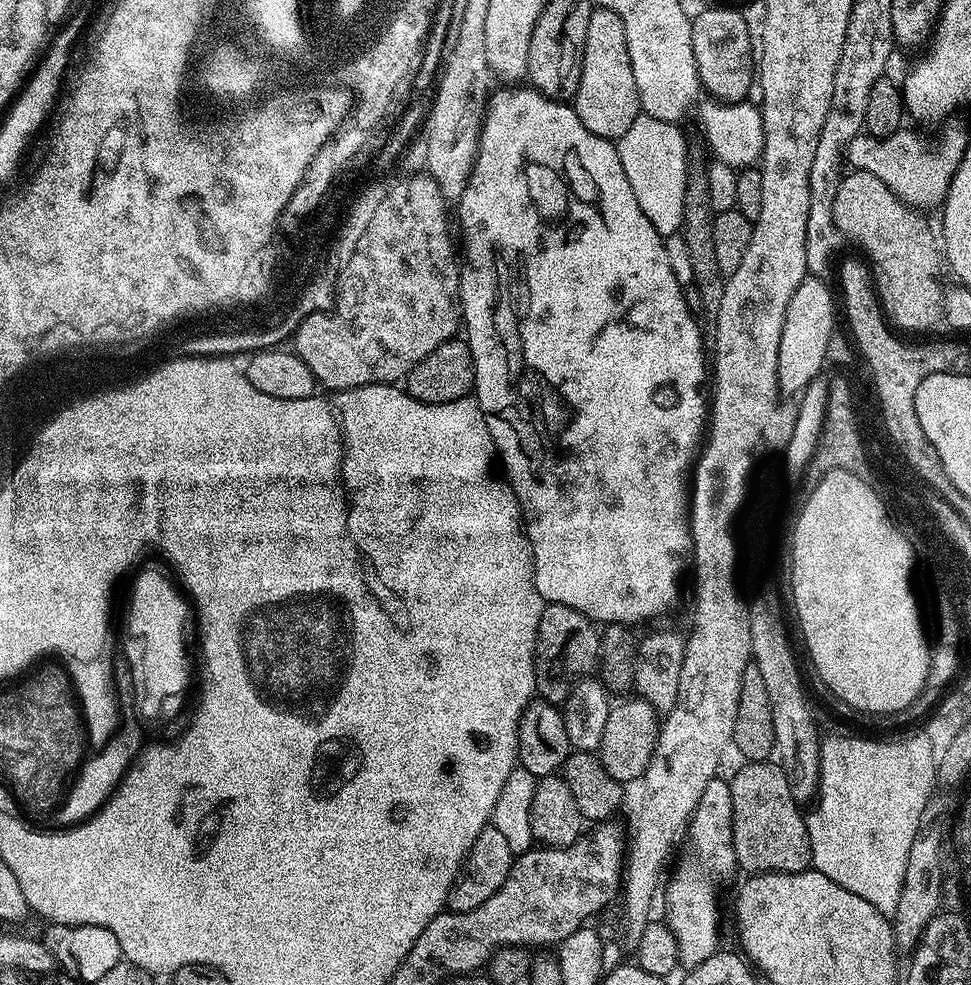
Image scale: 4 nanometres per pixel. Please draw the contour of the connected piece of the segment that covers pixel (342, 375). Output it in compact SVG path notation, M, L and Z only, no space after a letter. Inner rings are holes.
M427 174L392 176L389 180L381 178L373 182L371 191L361 194L359 204L356 204L352 224L368 224L368 228L364 228L364 240L360 240L360 248L356 248L356 256L352 256L352 264L348 264L348 276L344 276L344 284L336 284L336 288L344 288L344 296L352 296L352 288L356 288L356 296L364 296L364 300L360 300L360 304L364 304L364 308L368 308L368 312L352 312L352 300L336 300L332 311L315 312L303 317L299 321L301 324L297 326L296 332L294 328L294 335L290 340L296 356L302 358L302 362L306 362L306 366L310 366L317 385L324 387L325 384L328 387L325 389L332 392L344 392L347 388L361 388L371 384L396 384L403 381L410 369L418 366L418 362L422 362L422 358L426 358L426 354L430 354L430 350L438 350L438 346L442 342L453 339L461 331L462 313L458 301L462 268L458 263L457 245L456 248L452 245L452 236L448 233L448 220L445 217L444 207L446 207L444 195L438 190L434 178Z

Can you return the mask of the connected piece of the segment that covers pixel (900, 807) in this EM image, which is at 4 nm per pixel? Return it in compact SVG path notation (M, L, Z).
M832 736L829 740L828 737L821 739L818 799L815 801L816 809L812 813L809 811L806 816L810 850L812 851L811 867L817 872L826 874L826 878L830 878L830 882L838 882L838 886L842 886L842 890L850 890L850 894L858 894L858 898L866 898L866 902L870 902L870 906L874 906L874 910L892 918L902 895L907 858L911 856L911 846L914 843L916 832L920 828L923 812L930 806L931 800L928 799L932 796L932 783L936 784L938 780L936 764L937 753L934 751L934 744L932 746L924 736L912 736L909 740L892 740L889 744L883 744L880 740L863 740L860 736Z

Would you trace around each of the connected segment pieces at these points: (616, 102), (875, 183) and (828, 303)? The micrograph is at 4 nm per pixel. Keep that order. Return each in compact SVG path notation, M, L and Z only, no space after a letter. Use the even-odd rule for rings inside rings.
M596 6L590 14L574 107L578 118L582 118L582 126L586 126L590 134L613 142L626 134L641 113L638 90L634 86L634 66L630 66L626 26L622 26L622 18L618 18L614 10Z
M849 171L834 197L837 233L849 236L865 252L885 317L906 318L910 332L924 332L936 323L939 325L944 315L946 284L940 281L942 248L937 233L935 236L920 216L923 215L900 200L882 178L874 178L869 172Z
M805 278L790 306L786 306L786 322L782 322L782 340L778 342L778 382L785 397L803 393L804 388L819 372L826 368L826 346L834 331L832 323L838 308L832 305L832 292L820 278Z

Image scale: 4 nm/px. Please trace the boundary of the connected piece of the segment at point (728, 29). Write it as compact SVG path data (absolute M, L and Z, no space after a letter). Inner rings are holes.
M708 8L692 22L694 62L698 62L698 74L703 91L721 102L740 102L754 88L754 36L748 33L748 24L740 12L732 8Z

